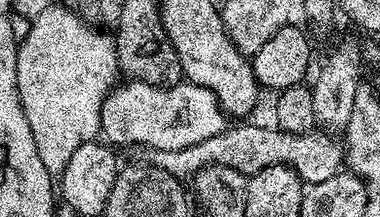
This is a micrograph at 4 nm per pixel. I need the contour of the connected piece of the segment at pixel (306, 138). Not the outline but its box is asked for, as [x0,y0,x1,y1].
[150,122,345,185]

